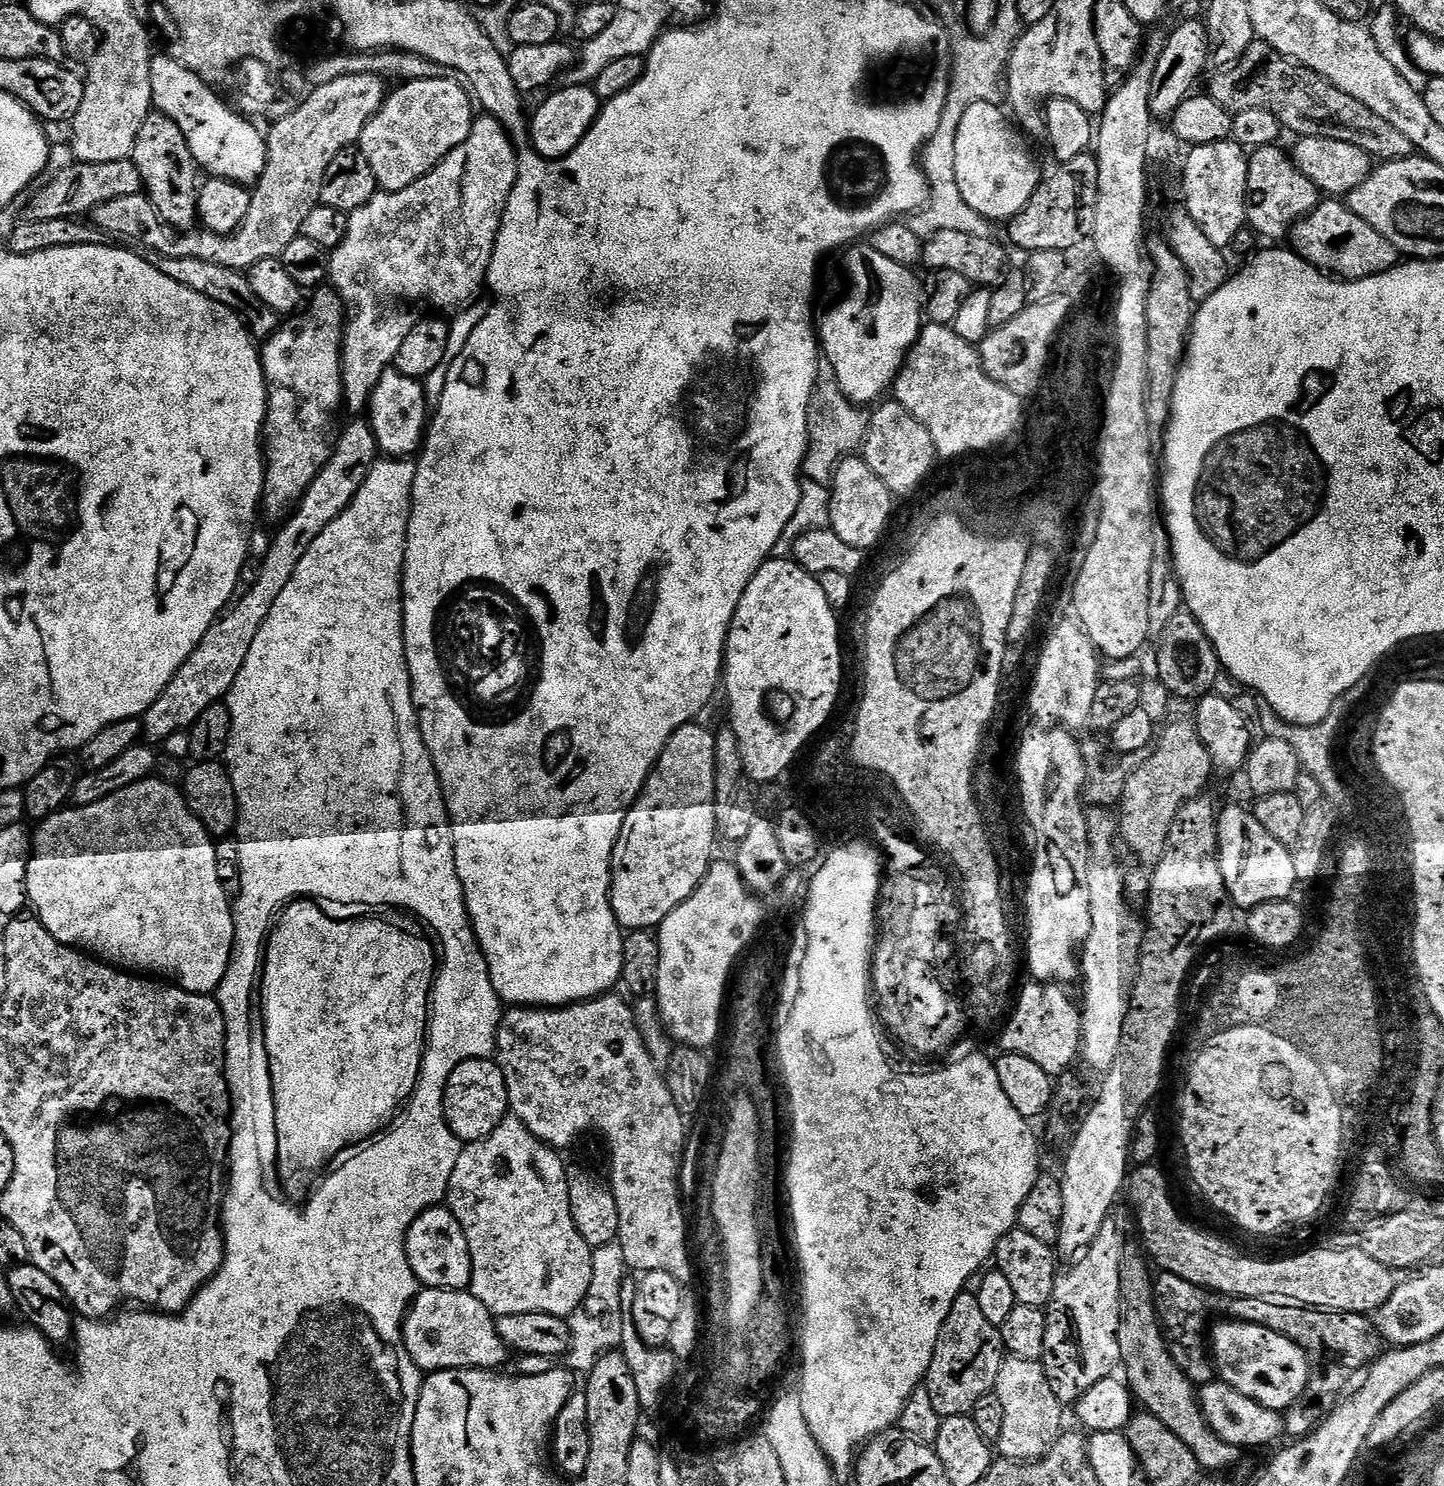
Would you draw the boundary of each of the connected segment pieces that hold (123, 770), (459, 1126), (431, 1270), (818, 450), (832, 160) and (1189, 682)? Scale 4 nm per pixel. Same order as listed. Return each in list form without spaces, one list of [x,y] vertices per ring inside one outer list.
[[[137,744],[122,754],[116,762],[103,767],[102,770],[83,773],[84,776],[75,782],[73,790],[67,774],[62,769],[56,768],[57,766],[44,768],[38,774],[34,774],[34,778],[30,778],[22,789],[24,794],[24,811],[27,819],[39,822],[48,816],[53,816],[69,803],[68,795],[71,792],[71,803],[75,807],[80,807],[82,805],[92,805],[94,802],[101,801],[102,798],[109,797],[110,794],[116,793],[120,789],[125,789],[126,786],[149,779],[155,773],[153,772],[156,766],[154,752],[155,749],[149,745]]]
[[[467,1059],[454,1068],[443,1094],[443,1114],[451,1133],[462,1144],[472,1144],[488,1137],[509,1112],[509,1091],[495,1059]]]
[[[447,1206],[427,1208],[410,1226],[404,1236],[406,1258],[414,1270],[417,1281],[424,1288],[465,1291],[472,1283],[470,1246],[466,1246],[466,1234],[458,1226],[458,1218]]]
[[[823,358],[818,364],[818,374],[815,376],[813,403],[820,418],[818,422],[811,423],[809,452],[804,458],[802,472],[805,479],[829,487],[836,465],[847,455],[853,455],[863,447],[872,415],[865,407],[853,404],[842,390],[834,366]]]
[[[860,136],[836,140],[836,144],[828,148],[824,161],[824,168],[820,168],[820,176],[824,176],[824,192],[828,192],[828,200],[832,200],[836,208],[844,208],[844,212],[864,212],[864,208],[872,208],[880,196],[892,192],[892,164],[888,164],[884,148],[872,144],[872,140],[860,140]]]
[[[1186,610],[1170,618],[1159,633],[1156,670],[1161,684],[1175,698],[1197,701],[1213,691],[1214,680],[1222,671],[1217,651],[1201,624]]]

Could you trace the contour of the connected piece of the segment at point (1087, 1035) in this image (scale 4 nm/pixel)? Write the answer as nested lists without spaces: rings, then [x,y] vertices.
[[[1089,807],[1088,877],[1090,878],[1090,934],[1081,947],[1080,973],[1084,984],[1082,999],[1082,1038],[1080,1056],[1097,1074],[1114,1066],[1118,1046],[1122,1046],[1122,1030],[1132,1001],[1136,971],[1140,968],[1140,951],[1144,945],[1146,924],[1132,913],[1133,905],[1124,893],[1126,867],[1120,861],[1122,841],[1120,822],[1111,807]]]

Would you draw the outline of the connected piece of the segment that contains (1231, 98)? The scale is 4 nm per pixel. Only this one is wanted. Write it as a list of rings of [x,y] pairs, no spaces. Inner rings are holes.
[[[1253,42],[1238,58],[1236,64],[1230,64],[1227,68],[1217,71],[1216,77],[1209,82],[1206,88],[1207,95],[1218,102],[1218,106],[1225,108],[1227,112],[1238,113],[1242,110],[1270,110],[1274,118],[1278,118],[1281,129],[1296,132],[1297,137],[1317,136],[1334,142],[1350,142],[1350,146],[1358,146],[1358,150],[1366,150],[1366,154],[1380,162],[1389,160],[1406,160],[1413,155],[1414,149],[1410,138],[1406,138],[1396,127],[1390,126],[1386,118],[1378,118],[1370,106],[1358,102],[1358,98],[1350,98],[1342,90],[1338,90],[1328,80],[1324,80],[1316,72],[1309,68],[1302,68],[1291,61],[1278,50],[1263,42]]]

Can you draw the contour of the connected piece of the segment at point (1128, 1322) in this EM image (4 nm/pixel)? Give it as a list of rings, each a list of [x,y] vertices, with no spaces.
[[[1135,1244],[1129,1245],[1123,1254],[1120,1273],[1122,1282],[1120,1283],[1119,1352],[1123,1373],[1126,1372],[1126,1374],[1124,1373],[1125,1381],[1133,1391],[1133,1397],[1139,1402],[1139,1405],[1141,1402],[1146,1407],[1143,1409],[1158,1417],[1170,1431],[1178,1434],[1178,1438],[1182,1438],[1182,1442],[1186,1442],[1186,1446],[1190,1446],[1201,1469],[1224,1470],[1220,1468],[1228,1468],[1231,1464],[1239,1462],[1240,1456],[1242,1456],[1241,1449],[1236,1448],[1233,1444],[1227,1444],[1208,1427],[1204,1411],[1200,1408],[1197,1389],[1189,1380],[1188,1375],[1180,1368],[1179,1361],[1171,1352],[1167,1339],[1164,1337],[1164,1331],[1156,1313],[1154,1278],[1152,1273],[1150,1274],[1147,1263],[1149,1264],[1149,1261],[1139,1245],[1137,1247]]]

